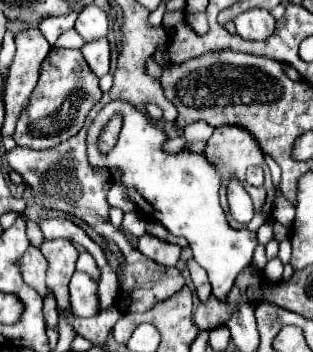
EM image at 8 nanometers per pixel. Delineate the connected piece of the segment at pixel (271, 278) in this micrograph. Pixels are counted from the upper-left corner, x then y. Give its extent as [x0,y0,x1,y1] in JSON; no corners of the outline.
[263,257,284,283]

